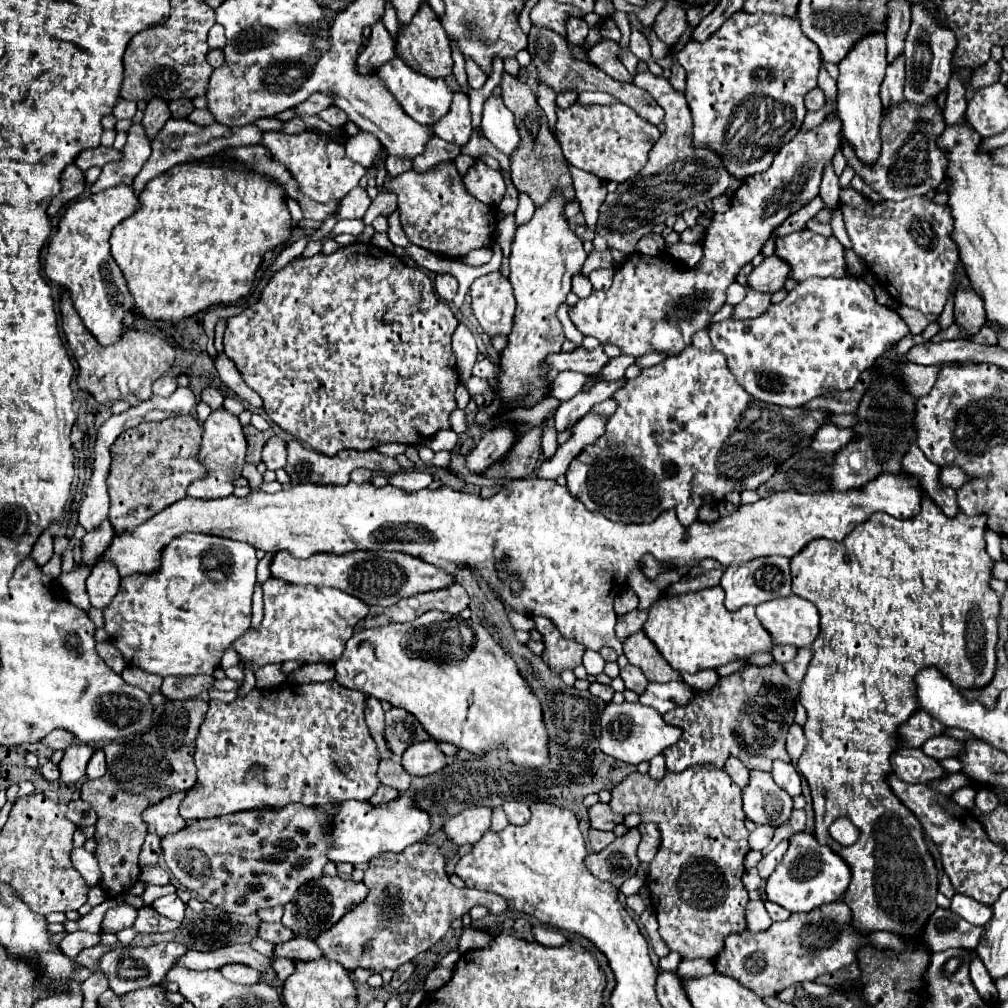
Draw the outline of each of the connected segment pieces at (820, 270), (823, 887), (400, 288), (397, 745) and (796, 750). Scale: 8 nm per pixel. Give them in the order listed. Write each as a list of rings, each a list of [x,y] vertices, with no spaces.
[[[800,230],[800,232],[792,232],[788,236],[782,236],[776,240],[776,254],[786,260],[792,266],[790,278],[802,282],[806,278],[826,278],[826,276],[836,276],[842,278],[846,276],[846,262],[844,262],[844,248],[842,244],[832,236],[832,238],[824,238],[820,234],[814,234],[812,230]]]
[[[796,832],[790,838],[788,850],[782,862],[776,866],[772,876],[766,882],[768,900],[788,908],[790,912],[810,912],[822,904],[830,904],[842,900],[848,884],[852,880],[852,870],[844,862],[842,856],[832,852],[828,846],[820,846],[812,832]]]
[[[354,242],[338,248],[332,254],[316,254],[312,258],[298,256],[268,280],[256,304],[246,308],[242,314],[228,318],[226,322],[228,324],[224,330],[224,354],[236,364],[244,382],[262,396],[266,414],[282,430],[290,432],[292,436],[326,456],[336,456],[340,450],[372,450],[386,442],[402,442],[416,446],[438,430],[450,428],[448,416],[456,408],[454,390],[458,384],[458,372],[454,368],[456,360],[450,348],[450,338],[458,326],[458,320],[450,306],[446,306],[446,302],[436,296],[430,278],[422,270],[406,266],[402,258],[392,252],[386,252],[374,244]]]
[[[390,708],[386,712],[384,738],[388,740],[388,748],[394,756],[402,756],[404,750],[416,742],[430,740],[428,732],[424,732],[416,716],[412,716],[404,708]]]
[[[792,724],[790,730],[788,730],[788,740],[786,740],[786,750],[788,750],[788,754],[792,756],[792,762],[796,762],[796,760],[800,758],[804,746],[806,746],[806,738],[804,738],[802,726]]]

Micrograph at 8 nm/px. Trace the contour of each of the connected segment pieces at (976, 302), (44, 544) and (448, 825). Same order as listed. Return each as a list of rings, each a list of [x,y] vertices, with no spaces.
[[[964,286],[956,290],[954,314],[956,314],[956,322],[964,326],[968,332],[978,332],[986,324],[984,302],[980,300],[980,294],[974,292],[972,286]]]
[[[46,530],[42,536],[40,536],[40,540],[36,542],[36,546],[34,546],[34,550],[32,550],[32,560],[38,564],[38,566],[44,566],[50,558],[52,558],[52,554],[54,554],[54,548],[52,548],[52,534]]]
[[[466,808],[458,816],[452,816],[444,822],[444,834],[454,844],[476,844],[484,832],[490,830],[492,808]]]

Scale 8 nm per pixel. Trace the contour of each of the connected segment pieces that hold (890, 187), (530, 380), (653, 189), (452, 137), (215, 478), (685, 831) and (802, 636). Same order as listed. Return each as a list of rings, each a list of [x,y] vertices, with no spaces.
[[[904,100],[892,108],[886,108],[882,114],[882,150],[872,166],[864,166],[864,162],[856,156],[854,148],[846,142],[844,134],[840,134],[842,154],[848,160],[848,166],[854,168],[854,172],[886,200],[904,200],[906,196],[928,194],[930,190],[940,186],[948,170],[948,156],[936,142],[936,138],[942,136],[944,128],[946,122],[942,116],[942,108],[936,104],[936,100],[930,100],[920,108],[914,108],[914,104],[908,104],[908,100]]]
[[[554,188],[550,200],[536,208],[532,220],[516,230],[510,256],[510,284],[516,298],[516,316],[514,328],[508,334],[508,346],[502,350],[502,374],[498,380],[506,408],[518,406],[518,398],[524,394],[530,396],[530,404],[534,406],[548,392],[548,384],[544,382],[546,370],[540,368],[540,362],[550,352],[560,352],[566,340],[562,324],[556,318],[556,308],[566,302],[566,294],[572,290],[572,278],[580,274],[586,260],[582,240],[570,230],[568,218],[564,216],[566,204],[564,194]]]
[[[638,72],[634,84],[654,96],[654,100],[666,112],[666,132],[650,150],[646,166],[628,182],[620,184],[616,192],[608,194],[596,222],[596,234],[604,236],[608,248],[622,254],[632,254],[638,240],[652,232],[654,226],[662,224],[672,214],[682,214],[686,208],[698,202],[710,202],[734,184],[732,176],[724,170],[722,160],[710,148],[694,148],[692,144],[692,118],[684,94],[674,92],[670,82],[650,72]]]
[[[462,90],[454,92],[454,100],[452,100],[450,110],[432,126],[434,134],[446,142],[454,142],[454,144],[464,146],[472,134],[468,104],[470,104],[468,94],[464,94]]]
[[[216,410],[208,416],[208,420],[202,424],[204,434],[202,434],[202,444],[198,452],[198,462],[206,468],[206,478],[194,480],[188,486],[188,496],[192,498],[224,498],[234,492],[234,482],[240,478],[240,468],[244,466],[244,456],[246,456],[246,438],[242,434],[242,426],[238,418],[226,410]]]
[[[708,764],[688,768],[688,772],[666,770],[662,780],[654,780],[650,774],[632,772],[616,788],[612,788],[612,800],[608,804],[614,812],[622,816],[640,814],[644,824],[656,824],[662,834],[658,854],[650,862],[646,886],[650,892],[652,908],[658,916],[660,936],[668,944],[670,952],[678,952],[682,960],[704,958],[714,962],[720,948],[724,948],[724,936],[748,930],[744,920],[744,908],[750,902],[750,898],[748,890],[742,884],[742,874],[744,858],[750,852],[750,832],[744,826],[746,816],[742,810],[740,788],[736,788],[732,778],[724,770],[708,768]]]
[[[796,594],[756,606],[756,616],[780,646],[792,644],[806,648],[820,632],[818,608]]]

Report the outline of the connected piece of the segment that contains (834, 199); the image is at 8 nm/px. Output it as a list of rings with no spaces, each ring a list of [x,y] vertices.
[[[828,162],[824,166],[824,176],[822,176],[822,184],[820,184],[820,196],[826,202],[826,206],[838,206],[838,192],[840,192],[838,176],[834,174],[834,168]]]

